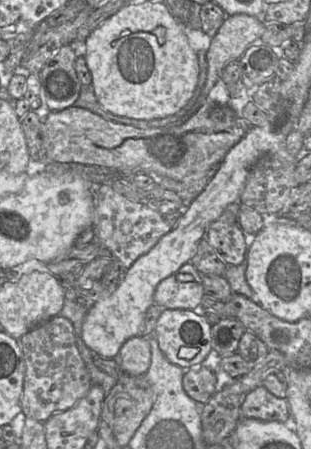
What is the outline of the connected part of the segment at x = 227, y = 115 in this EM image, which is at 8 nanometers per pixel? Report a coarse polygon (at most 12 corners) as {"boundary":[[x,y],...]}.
{"boundary":[[206,99],[148,129],[75,106],[43,111],[47,160],[154,172],[216,171],[250,128]]}

